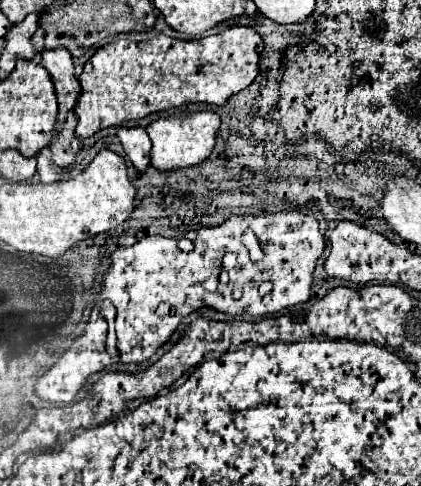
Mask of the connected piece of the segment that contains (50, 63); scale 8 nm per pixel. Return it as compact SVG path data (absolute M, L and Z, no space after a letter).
M56 48L56 50L42 50L42 66L50 72L56 94L58 94L58 122L56 122L56 130L60 130L66 112L74 108L76 100L78 100L78 92L80 92L80 82L76 80L74 74L74 64L72 64L72 56L68 50Z

